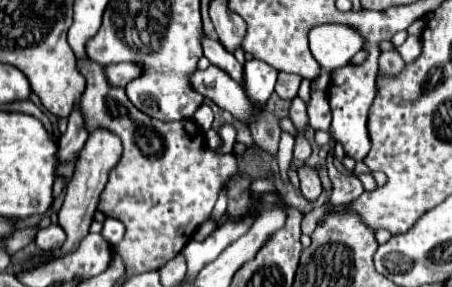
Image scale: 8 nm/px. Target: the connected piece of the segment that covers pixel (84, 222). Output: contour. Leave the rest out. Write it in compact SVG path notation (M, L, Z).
M95 129L95 133L89 135L87 143L83 145L83 149L79 153L79 161L75 163L75 173L73 173L71 181L67 183L63 207L59 209L59 225L63 227L63 231L67 231L67 239L57 251L51 251L51 253L39 251L39 253L31 255L25 261L25 263L31 263L31 265L23 271L33 271L33 269L39 269L39 267L55 261L55 259L63 259L67 253L73 253L79 247L79 241L89 233L93 213L97 211L97 205L99 205L99 193L103 193L103 185L107 185L107 177L109 177L111 169L119 163L121 153L123 153L123 143L113 133L107 133L105 129Z

